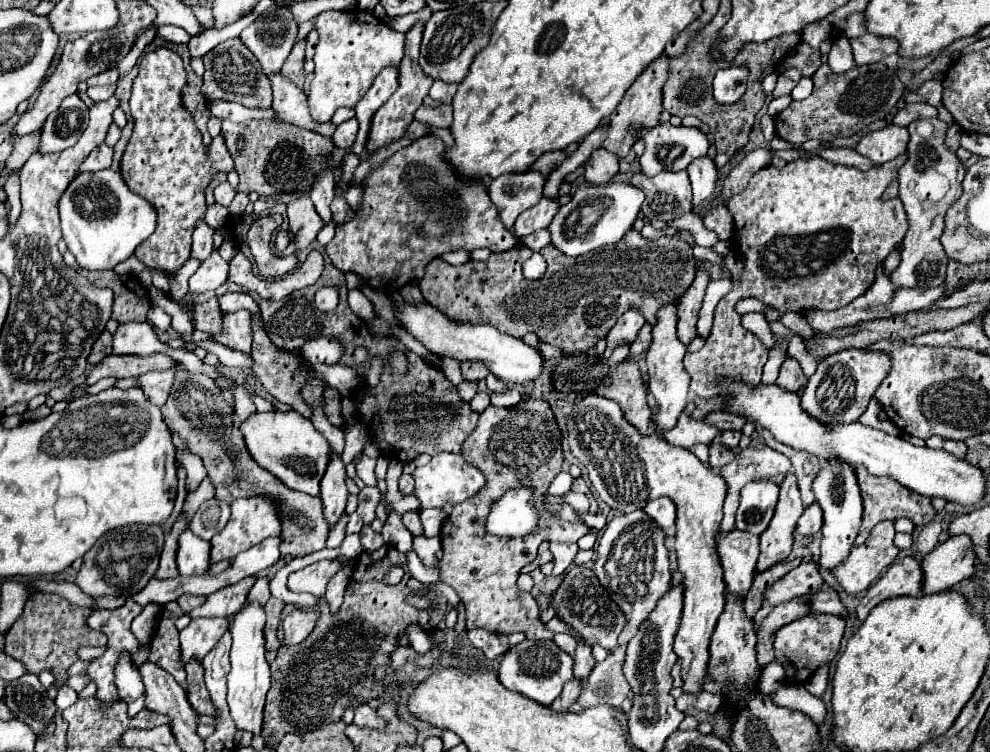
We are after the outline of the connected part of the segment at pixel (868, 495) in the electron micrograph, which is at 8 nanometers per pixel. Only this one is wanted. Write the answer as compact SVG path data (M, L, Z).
M866 467L856 469L856 475L860 481L860 491L862 491L862 499L864 499L864 515L862 515L862 525L860 525L858 537L854 539L854 545L862 545L870 537L872 529L880 521L886 521L886 519L896 521L900 517L906 517L906 519L914 521L916 525L926 525L934 519L936 511L932 509L928 497L916 497L916 493L910 493L910 489L906 489L904 485L898 485L898 481L894 481L892 477L874 477L866 471Z

